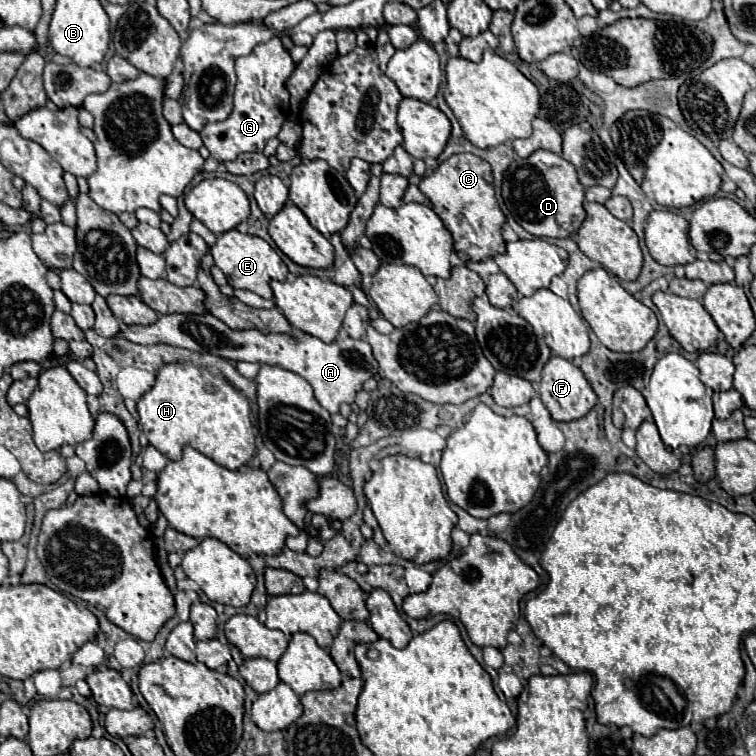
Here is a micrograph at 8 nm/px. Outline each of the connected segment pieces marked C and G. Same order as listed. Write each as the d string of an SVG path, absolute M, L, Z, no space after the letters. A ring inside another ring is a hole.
M453 154L431 176L425 176L419 188L433 202L433 210L451 232L455 252L463 262L481 262L505 252L505 240L501 236L505 216L495 198L489 162L475 154Z
M271 38L265 44L257 44L249 56L235 60L235 94L233 94L233 110L221 120L207 124L199 134L203 138L205 148L219 162L235 160L241 152L263 152L265 142L275 138L289 116L289 92L287 78L295 70L295 64L289 52L281 46L279 38Z

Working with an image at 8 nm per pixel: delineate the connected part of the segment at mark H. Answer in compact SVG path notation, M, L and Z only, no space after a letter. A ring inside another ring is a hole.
M189 362L165 364L157 372L155 386L137 400L137 410L139 410L139 424L147 442L153 448L157 448L161 454L165 454L169 460L179 460L183 446L191 446L199 450L201 454L205 454L207 458L211 458L213 462L229 470L239 470L241 466L253 460L255 436L253 436L253 426L251 426L249 402L223 376L213 376L209 372L203 372L201 368ZM209 386L213 386L215 392L209 392L207 390Z

